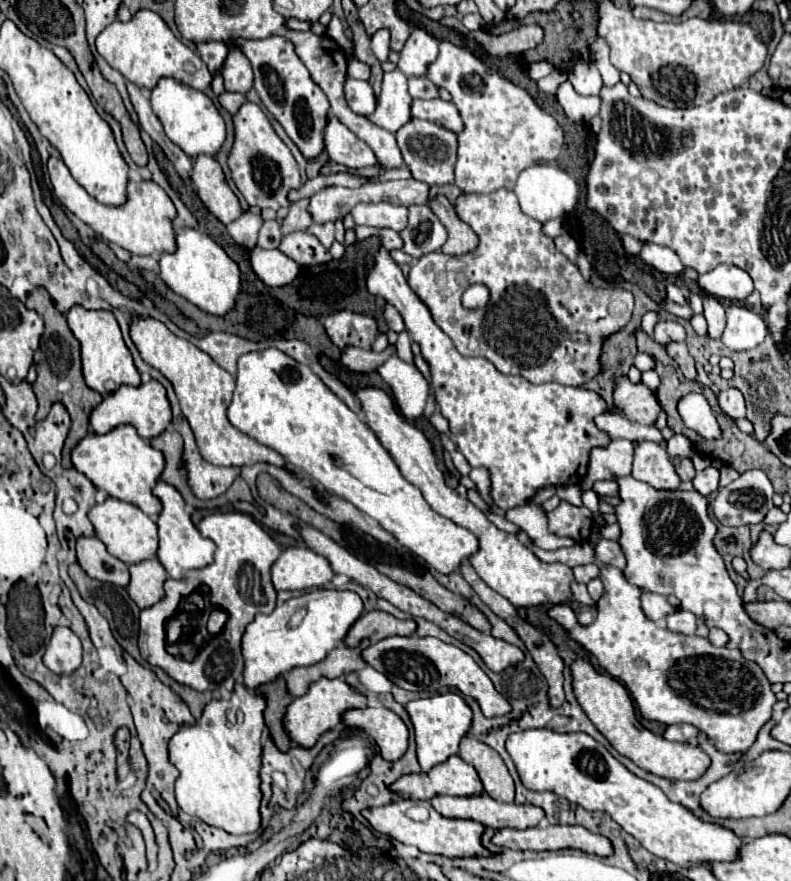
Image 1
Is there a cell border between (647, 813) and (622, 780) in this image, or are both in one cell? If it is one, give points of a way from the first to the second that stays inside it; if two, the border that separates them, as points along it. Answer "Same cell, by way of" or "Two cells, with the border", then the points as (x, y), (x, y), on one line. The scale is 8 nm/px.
Same cell, by way of (635, 798)

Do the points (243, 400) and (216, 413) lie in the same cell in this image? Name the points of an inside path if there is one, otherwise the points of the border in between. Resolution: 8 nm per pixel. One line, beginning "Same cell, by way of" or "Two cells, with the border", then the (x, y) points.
Two cells, with the border (235, 376), (235, 391), (232, 402), (227, 410), (228, 419), (236, 429), (270, 448)

